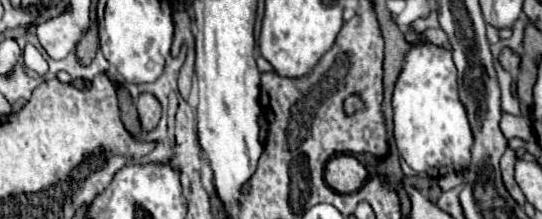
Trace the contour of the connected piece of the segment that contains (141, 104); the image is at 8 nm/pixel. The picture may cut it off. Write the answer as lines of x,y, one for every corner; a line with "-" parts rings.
142,93
138,97
138,115
140,115
140,123
144,129
154,129
160,121
160,115
162,115
162,105
160,101
152,95
152,93

